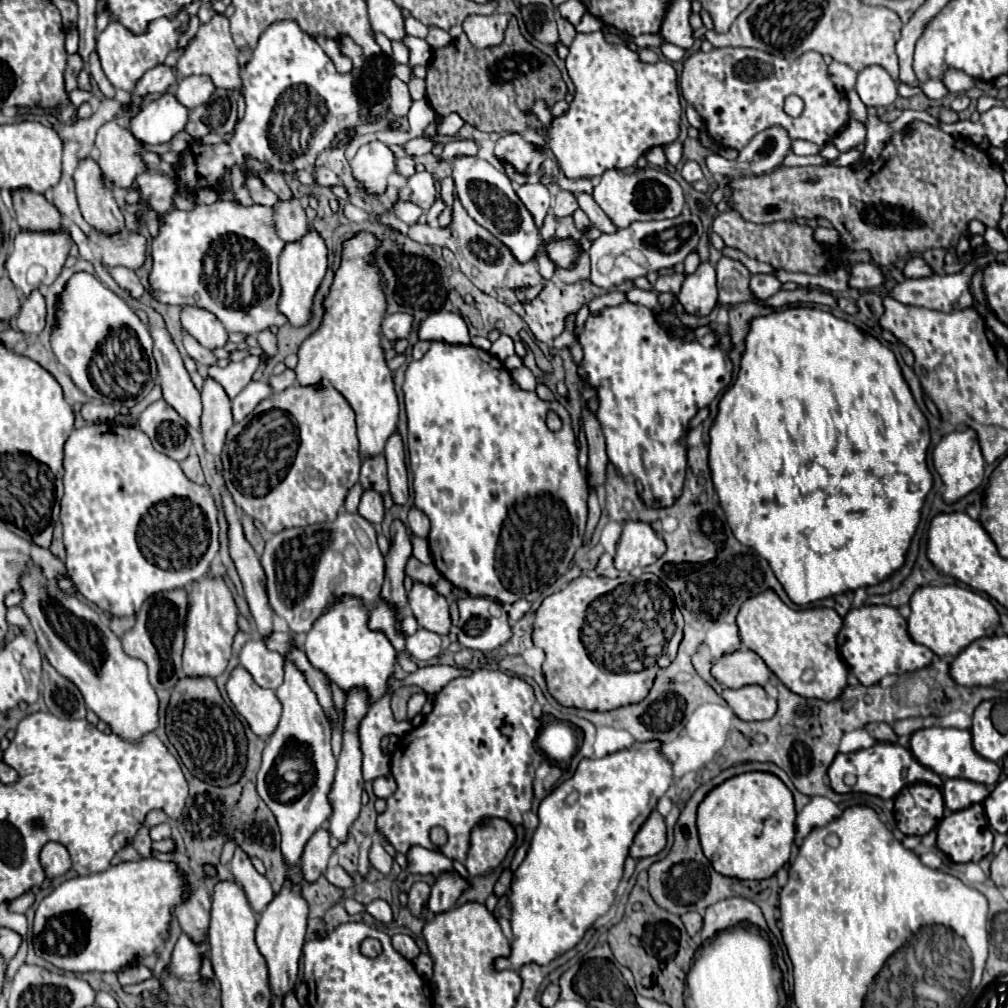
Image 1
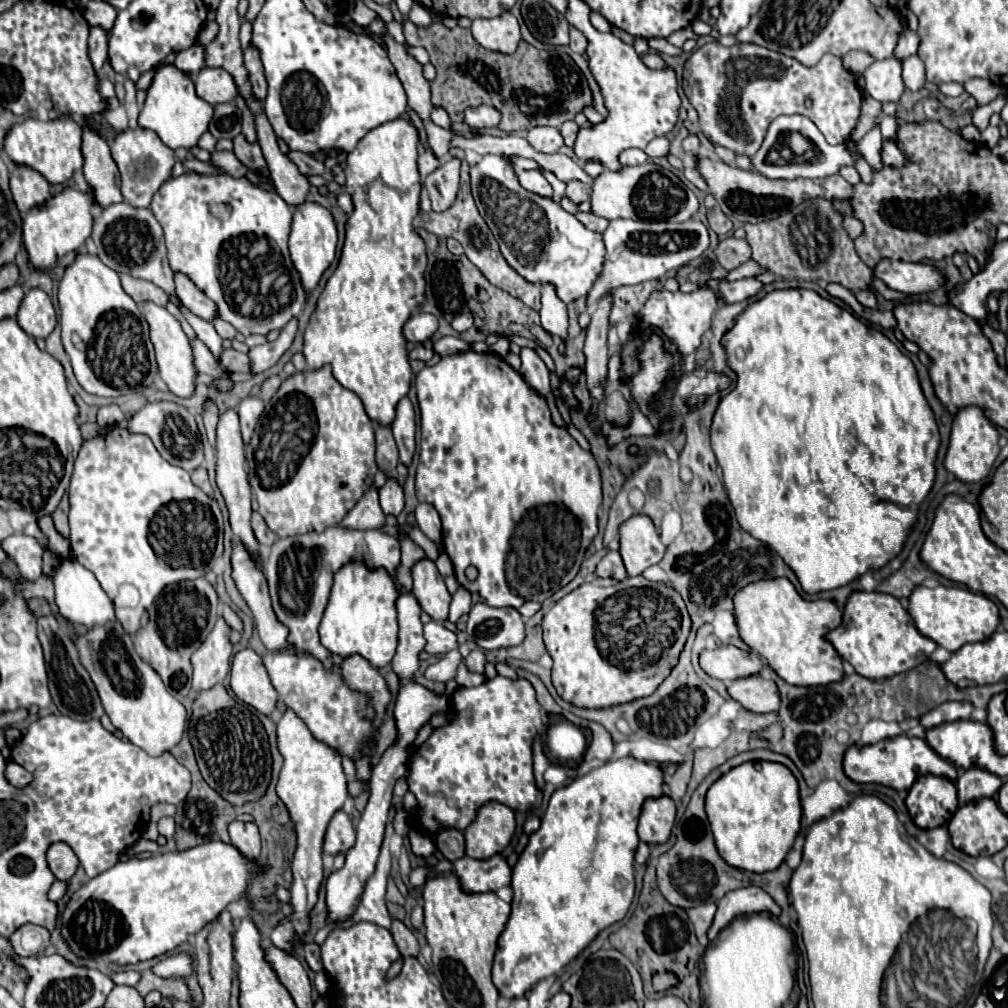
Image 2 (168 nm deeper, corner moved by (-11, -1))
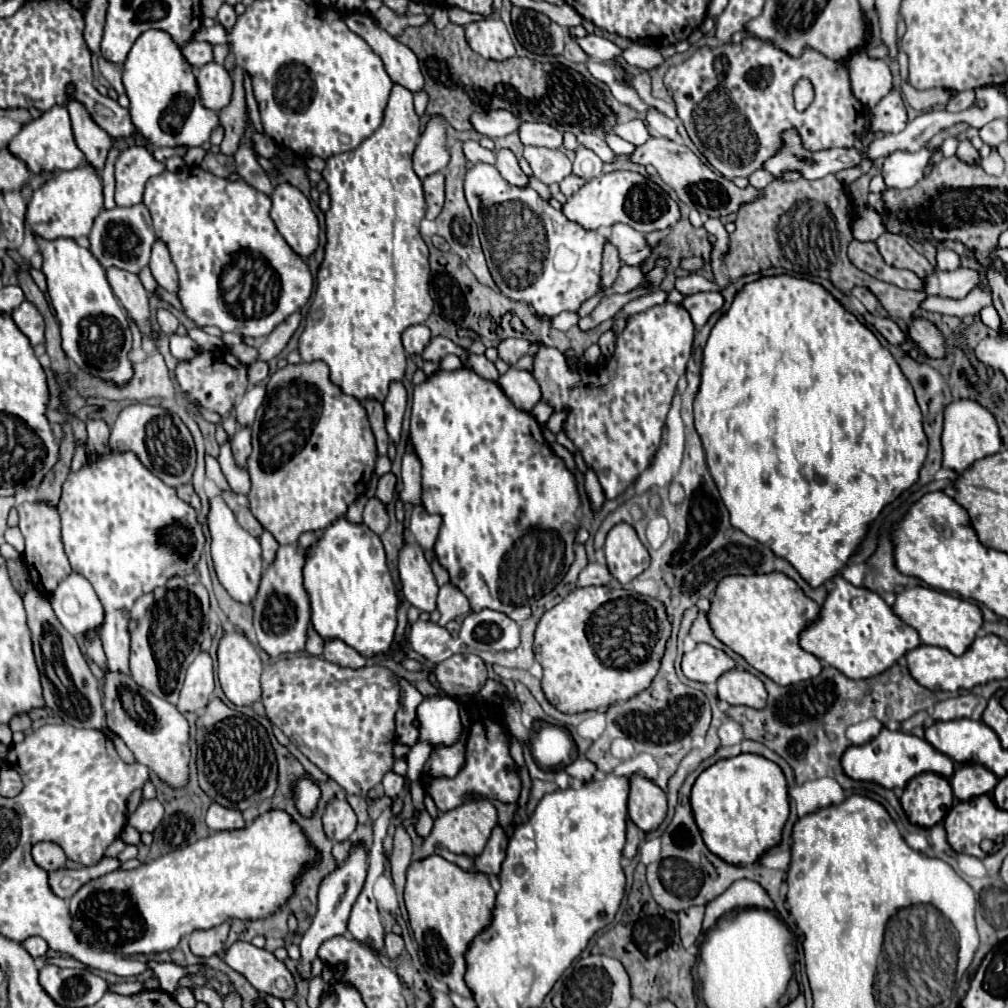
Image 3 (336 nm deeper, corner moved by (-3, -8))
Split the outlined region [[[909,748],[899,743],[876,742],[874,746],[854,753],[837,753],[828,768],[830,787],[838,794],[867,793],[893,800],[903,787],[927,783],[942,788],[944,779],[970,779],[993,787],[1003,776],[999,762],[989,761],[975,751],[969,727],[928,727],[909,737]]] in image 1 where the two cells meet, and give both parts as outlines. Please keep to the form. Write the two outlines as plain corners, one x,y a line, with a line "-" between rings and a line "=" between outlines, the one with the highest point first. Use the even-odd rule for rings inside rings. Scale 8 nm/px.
940,726
919,729
909,737
909,741
909,749
912,750
919,763
932,769
943,779
970,779
993,787
1004,775
999,762
984,759
975,751
968,726
965,729
=
876,742
874,746
854,753
837,753
828,768
830,787
838,794
867,793
893,800
903,787
912,783
927,783
942,788
944,779
914,757
912,750
899,743

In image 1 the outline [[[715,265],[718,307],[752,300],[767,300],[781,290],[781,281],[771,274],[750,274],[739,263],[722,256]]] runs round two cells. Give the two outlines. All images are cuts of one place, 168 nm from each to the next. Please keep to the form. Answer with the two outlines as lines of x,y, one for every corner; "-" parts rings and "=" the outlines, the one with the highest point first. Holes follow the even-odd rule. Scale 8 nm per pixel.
722,256
715,265
718,307
755,300
749,290
750,271
739,263
=
751,274
749,276
749,290
755,300
763,301
775,296
781,290
781,281
771,274

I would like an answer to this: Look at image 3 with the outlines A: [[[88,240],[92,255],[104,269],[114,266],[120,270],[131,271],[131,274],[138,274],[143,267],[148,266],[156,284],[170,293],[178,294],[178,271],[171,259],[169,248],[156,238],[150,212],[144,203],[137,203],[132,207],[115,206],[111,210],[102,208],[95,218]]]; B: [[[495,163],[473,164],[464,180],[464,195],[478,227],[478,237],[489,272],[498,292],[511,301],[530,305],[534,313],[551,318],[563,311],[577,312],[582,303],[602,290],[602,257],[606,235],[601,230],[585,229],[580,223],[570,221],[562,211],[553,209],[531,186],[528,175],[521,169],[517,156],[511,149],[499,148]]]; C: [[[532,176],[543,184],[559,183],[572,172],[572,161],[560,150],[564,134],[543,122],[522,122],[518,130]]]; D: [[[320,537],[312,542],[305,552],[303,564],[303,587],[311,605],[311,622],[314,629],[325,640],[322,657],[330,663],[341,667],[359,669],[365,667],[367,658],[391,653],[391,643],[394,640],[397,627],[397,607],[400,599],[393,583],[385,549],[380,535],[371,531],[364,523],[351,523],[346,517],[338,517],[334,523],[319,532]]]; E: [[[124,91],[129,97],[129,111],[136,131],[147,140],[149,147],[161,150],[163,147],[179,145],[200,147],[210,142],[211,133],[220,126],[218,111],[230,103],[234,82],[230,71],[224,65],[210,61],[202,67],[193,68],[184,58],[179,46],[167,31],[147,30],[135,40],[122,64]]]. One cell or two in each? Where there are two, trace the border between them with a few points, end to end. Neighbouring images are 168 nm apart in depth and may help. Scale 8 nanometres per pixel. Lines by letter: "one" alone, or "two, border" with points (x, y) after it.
A: two, border (156, 238), (150, 249), (148, 266)
B: two, border (494, 164), (498, 172), (511, 184), (527, 186)
C: two, border (524, 146), (546, 146), (559, 149)
D: two, border (325, 641), (338, 637), (366, 658)
E: two, border (194, 68), (193, 74), (200, 101), (217, 112)

